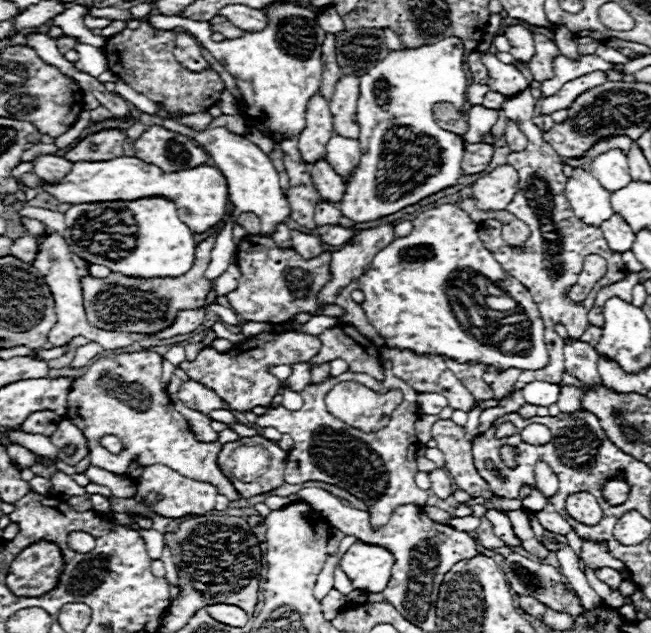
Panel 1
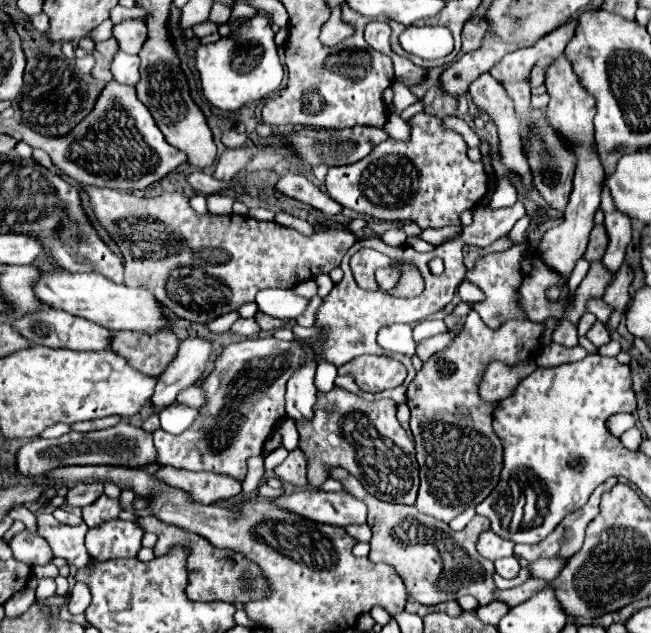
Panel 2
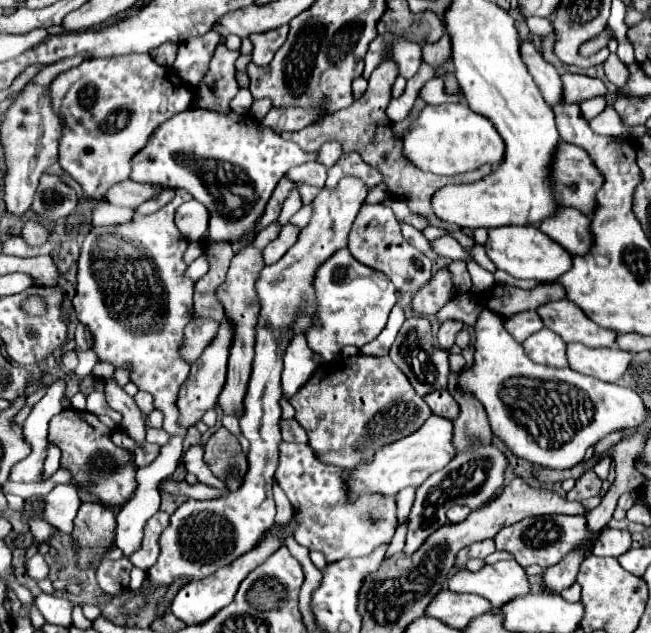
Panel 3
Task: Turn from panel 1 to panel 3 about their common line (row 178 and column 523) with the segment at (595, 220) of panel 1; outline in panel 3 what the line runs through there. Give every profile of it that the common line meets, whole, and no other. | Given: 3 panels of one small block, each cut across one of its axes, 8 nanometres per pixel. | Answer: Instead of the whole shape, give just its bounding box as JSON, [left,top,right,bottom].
[448,560,530,608]

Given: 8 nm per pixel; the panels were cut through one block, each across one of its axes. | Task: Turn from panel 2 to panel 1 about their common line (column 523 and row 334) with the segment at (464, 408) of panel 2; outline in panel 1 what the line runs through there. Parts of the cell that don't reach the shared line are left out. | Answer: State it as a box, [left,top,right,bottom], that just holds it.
[310,326,384,380]

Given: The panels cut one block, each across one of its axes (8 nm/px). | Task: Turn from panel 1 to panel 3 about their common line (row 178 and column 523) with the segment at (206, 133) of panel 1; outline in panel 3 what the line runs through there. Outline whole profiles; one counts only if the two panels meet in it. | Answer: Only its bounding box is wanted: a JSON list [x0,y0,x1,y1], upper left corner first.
[486,226,572,282]

